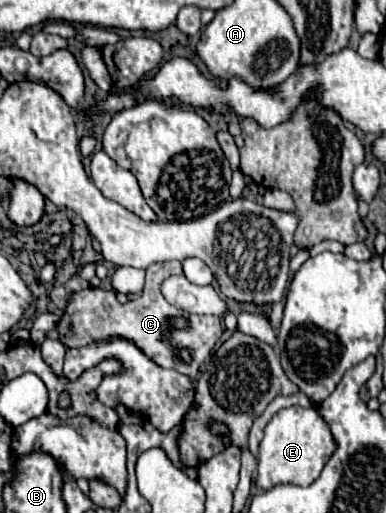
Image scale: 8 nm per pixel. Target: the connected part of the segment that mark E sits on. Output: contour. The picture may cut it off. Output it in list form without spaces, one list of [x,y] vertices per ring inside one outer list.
[[[302,406],[282,408],[268,422],[264,438],[260,442],[256,486],[260,490],[270,490],[278,484],[308,486],[320,476],[324,464],[334,454],[334,450],[336,444],[330,434],[330,428],[316,408],[302,408]]]

